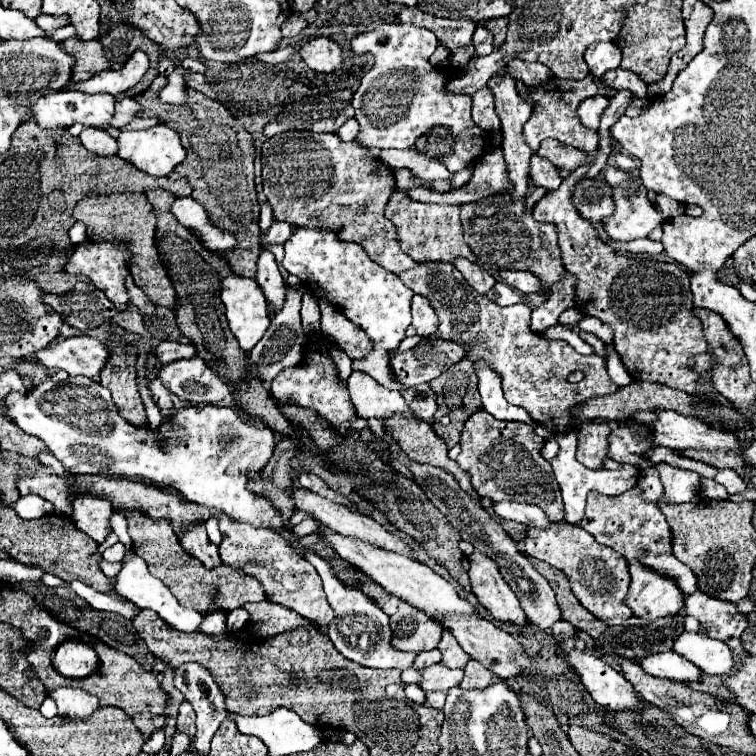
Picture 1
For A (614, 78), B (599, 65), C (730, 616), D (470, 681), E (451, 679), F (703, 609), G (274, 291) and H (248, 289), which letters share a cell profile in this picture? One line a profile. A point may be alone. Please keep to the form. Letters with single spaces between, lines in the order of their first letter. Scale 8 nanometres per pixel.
A
B
C F
D
E
G
H

